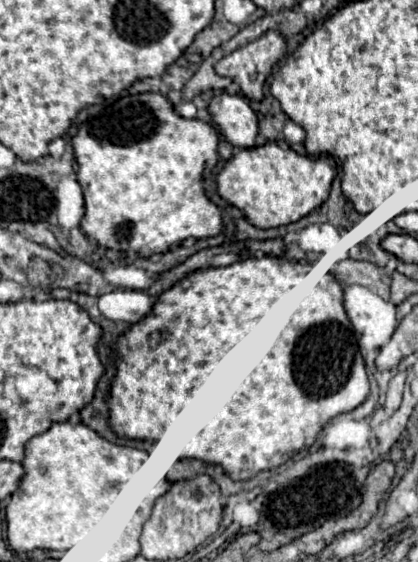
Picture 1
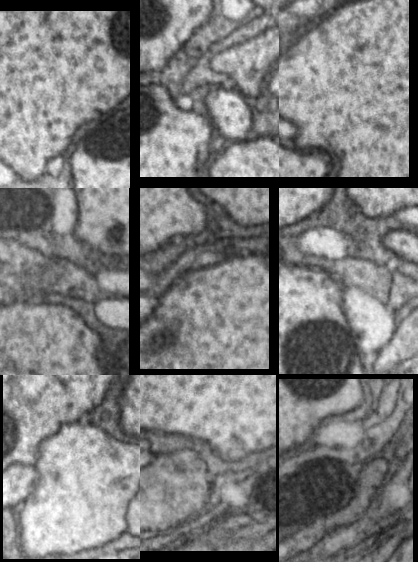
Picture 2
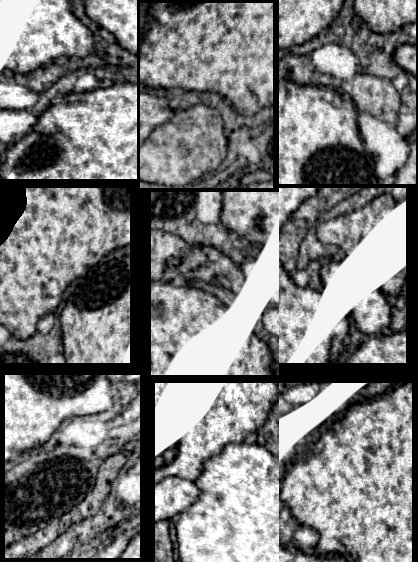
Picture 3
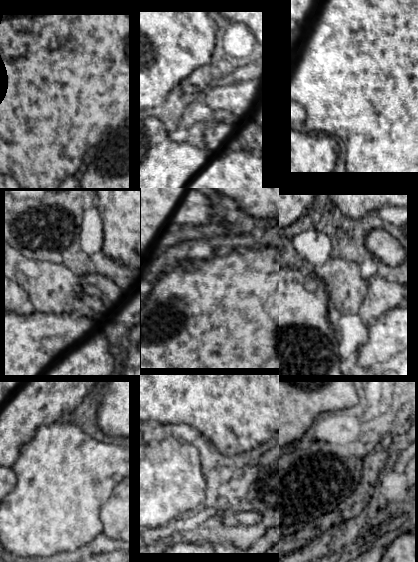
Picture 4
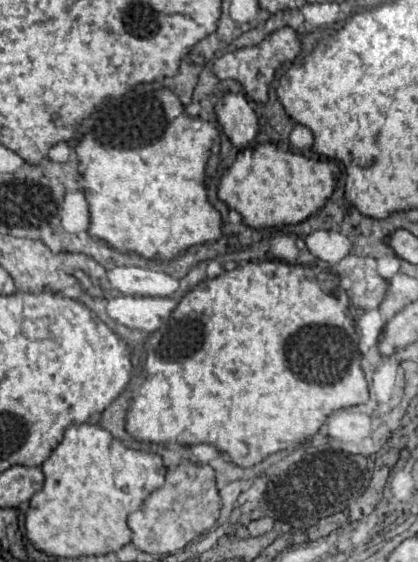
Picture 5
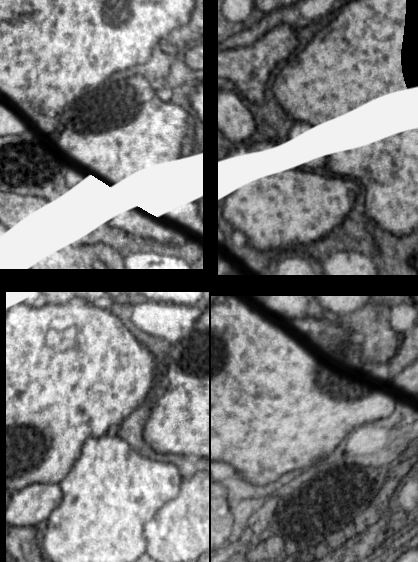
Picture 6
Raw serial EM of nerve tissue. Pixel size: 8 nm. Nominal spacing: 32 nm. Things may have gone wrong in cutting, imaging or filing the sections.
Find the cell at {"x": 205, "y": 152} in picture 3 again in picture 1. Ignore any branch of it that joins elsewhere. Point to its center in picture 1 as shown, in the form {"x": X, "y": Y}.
{"x": 189, "y": 514}

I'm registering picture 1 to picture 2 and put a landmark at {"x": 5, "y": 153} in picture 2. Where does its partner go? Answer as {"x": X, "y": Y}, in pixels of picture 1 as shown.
{"x": 4, "y": 135}

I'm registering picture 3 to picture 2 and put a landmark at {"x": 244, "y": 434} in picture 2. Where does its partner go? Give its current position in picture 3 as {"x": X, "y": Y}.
{"x": 256, "y": 86}

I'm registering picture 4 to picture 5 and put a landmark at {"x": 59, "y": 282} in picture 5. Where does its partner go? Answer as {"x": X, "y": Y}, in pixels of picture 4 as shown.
{"x": 80, "y": 302}

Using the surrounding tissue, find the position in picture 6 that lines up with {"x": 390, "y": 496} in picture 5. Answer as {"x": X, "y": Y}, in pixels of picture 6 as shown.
{"x": 395, "y": 505}

